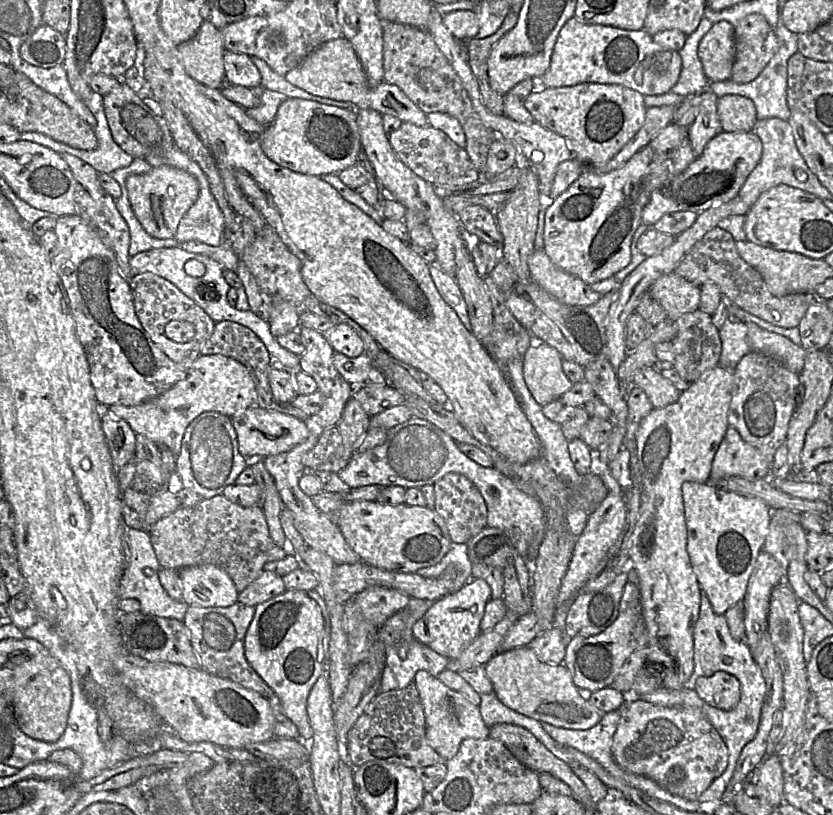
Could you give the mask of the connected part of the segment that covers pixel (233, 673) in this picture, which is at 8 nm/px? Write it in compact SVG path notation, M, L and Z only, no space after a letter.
M240 603L228 607L189 606L183 623L190 632L191 645L201 670L229 679L269 699L274 695L273 689L250 666L244 653L244 639L254 613L255 607Z

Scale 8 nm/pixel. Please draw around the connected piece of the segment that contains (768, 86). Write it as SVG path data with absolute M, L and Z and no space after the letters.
M780 16L774 32L780 41L779 49L753 81L748 83L736 83L732 80L710 82L709 90L714 92L717 97L734 94L752 100L757 110L758 119L776 117L787 121L791 114L787 103L787 65L789 58L798 52L798 37L796 33L785 27Z

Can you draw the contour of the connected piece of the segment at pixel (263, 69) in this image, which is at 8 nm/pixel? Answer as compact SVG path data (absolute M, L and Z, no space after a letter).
M251 57L251 60L261 74L261 87L263 88L284 94L289 98L300 98L314 101L321 104L347 109L357 113L359 111L359 108L351 102L337 101L310 94L289 83L284 76L274 72L265 61L256 57Z

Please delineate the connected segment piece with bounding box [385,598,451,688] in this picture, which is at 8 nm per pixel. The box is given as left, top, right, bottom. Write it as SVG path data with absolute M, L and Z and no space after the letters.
M411 598L405 608L390 616L387 621L387 624L392 628L392 633L394 633L395 644L385 648L385 666L389 666L392 670L398 683L398 688L404 688L414 683L414 676L419 670L425 670L438 677L443 670L448 668L451 662L447 657L438 654L418 641L412 632L413 624L424 616L433 603L434 601L432 600Z

